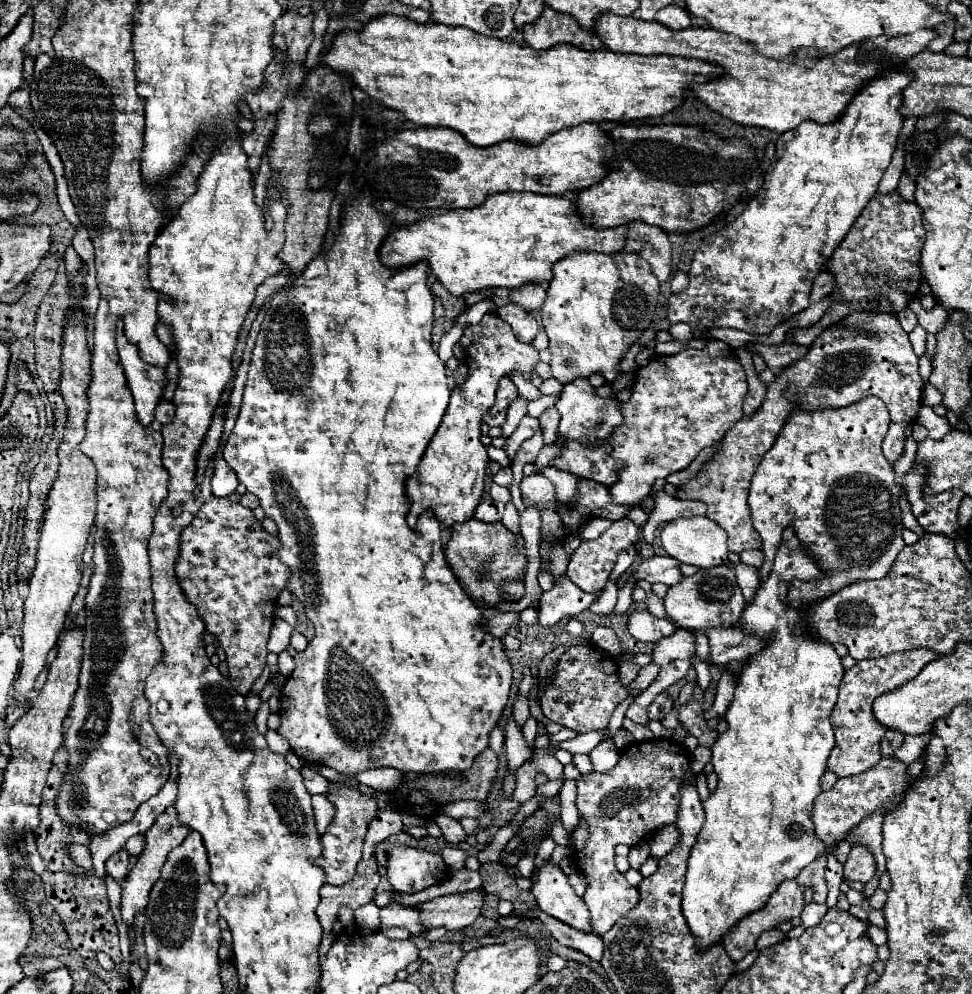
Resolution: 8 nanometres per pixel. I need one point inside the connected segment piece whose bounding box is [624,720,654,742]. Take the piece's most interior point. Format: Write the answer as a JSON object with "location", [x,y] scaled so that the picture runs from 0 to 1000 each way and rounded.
{"location":[659,738]}

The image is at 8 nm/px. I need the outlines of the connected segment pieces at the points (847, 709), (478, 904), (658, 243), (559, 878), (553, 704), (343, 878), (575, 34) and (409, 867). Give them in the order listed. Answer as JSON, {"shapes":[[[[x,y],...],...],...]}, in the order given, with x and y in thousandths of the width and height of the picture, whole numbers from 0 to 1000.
{"shapes":[[[[940,652],[940,654],[907,660],[903,664],[887,664],[887,666],[881,666],[881,670],[877,670],[874,674],[870,674],[866,688],[864,688],[862,706],[854,720],[858,740],[860,740],[860,751],[856,753],[854,763],[850,767],[852,775],[856,775],[860,781],[866,783],[866,781],[879,781],[883,777],[895,775],[895,773],[899,773],[899,769],[903,769],[903,765],[907,763],[905,744],[909,742],[914,732],[899,722],[897,706],[903,700],[918,696],[924,690],[936,686],[961,662],[965,662],[965,658],[961,654]]],[[[496,893],[475,899],[461,899],[430,909],[430,920],[440,936],[451,932],[457,932],[461,936],[473,936],[484,932],[494,922],[498,905],[500,897]]],[[[652,223],[646,227],[646,241],[642,252],[658,256],[671,268],[671,276],[679,284],[687,284],[691,272],[689,272],[689,241],[685,233],[681,233],[675,227]]],[[[562,867],[553,875],[553,885],[547,893],[547,899],[556,915],[560,915],[562,920],[593,936],[609,938],[609,924],[601,905],[593,901],[593,897],[584,889],[584,883],[574,871]]],[[[603,644],[584,652],[574,664],[574,676],[570,686],[558,695],[556,706],[559,718],[568,726],[593,734],[595,738],[607,734],[619,734],[632,712],[646,700],[656,700],[665,692],[652,692],[650,688],[640,690],[636,680],[636,668],[630,658]]],[[[356,791],[342,793],[335,797],[335,801],[342,807],[346,819],[344,819],[342,827],[337,829],[335,839],[331,841],[331,859],[329,859],[329,863],[323,865],[323,869],[333,875],[335,889],[352,891],[358,885],[362,885],[362,881],[366,877],[374,841],[377,841],[377,835],[379,835],[383,823],[389,819],[389,809],[387,809],[387,799],[377,799],[370,795],[356,793]]],[[[560,6],[558,14],[537,28],[539,40],[549,50],[562,50],[574,42],[586,44],[601,50],[609,50],[609,34],[599,28],[588,16]]],[[[407,851],[401,855],[397,875],[405,897],[418,899],[428,899],[463,881],[453,859],[420,851]]]]}

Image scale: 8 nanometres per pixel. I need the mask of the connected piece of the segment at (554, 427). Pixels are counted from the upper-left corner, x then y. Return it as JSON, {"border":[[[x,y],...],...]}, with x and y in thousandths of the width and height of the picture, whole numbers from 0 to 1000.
{"border":[[[564,410],[553,423],[556,423],[558,437],[560,437],[560,445],[562,445],[562,447],[570,447],[572,435],[574,435],[574,425],[576,425],[574,412],[572,412],[572,410]]]}

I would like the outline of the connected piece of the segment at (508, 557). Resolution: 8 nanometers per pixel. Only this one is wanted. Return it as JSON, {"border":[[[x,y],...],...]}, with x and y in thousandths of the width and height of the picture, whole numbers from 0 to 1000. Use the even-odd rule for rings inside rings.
{"border":[[[481,523],[475,527],[469,527],[465,531],[465,541],[461,545],[459,563],[469,577],[469,581],[475,586],[477,594],[492,604],[494,612],[498,614],[498,620],[502,624],[500,634],[504,634],[508,640],[516,642],[523,636],[523,630],[533,624],[533,616],[512,616],[508,610],[519,606],[514,598],[514,590],[525,581],[539,581],[539,569],[541,569],[541,557],[537,539],[529,539],[516,531],[514,525],[498,527],[494,523]]]}

